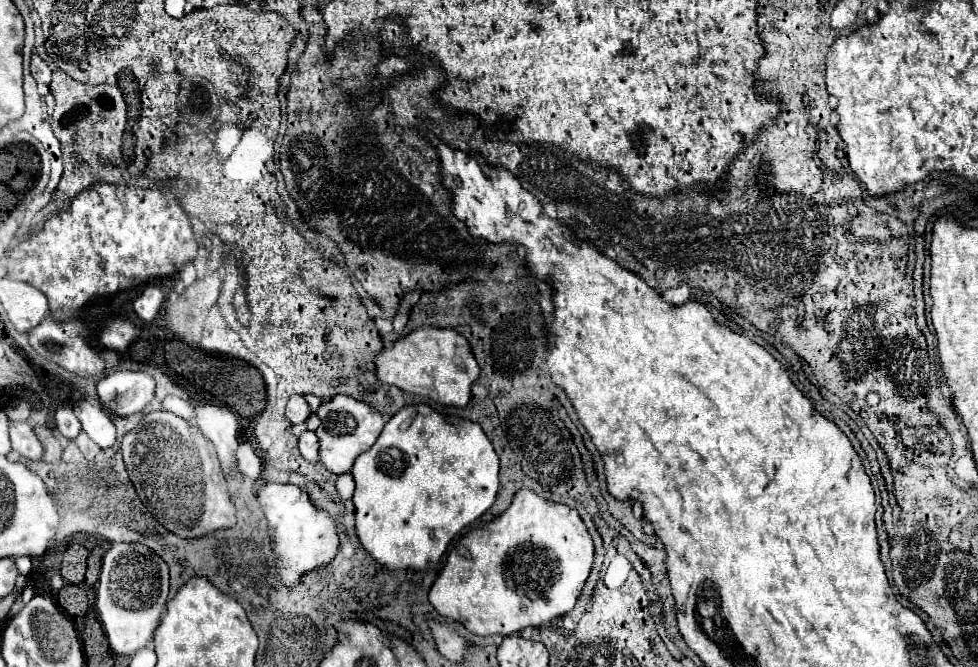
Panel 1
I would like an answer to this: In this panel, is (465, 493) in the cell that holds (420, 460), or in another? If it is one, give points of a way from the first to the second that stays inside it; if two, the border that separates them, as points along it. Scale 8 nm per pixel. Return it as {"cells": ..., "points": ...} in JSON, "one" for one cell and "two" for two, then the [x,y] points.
{"cells":"one","points":[[443,478]]}

